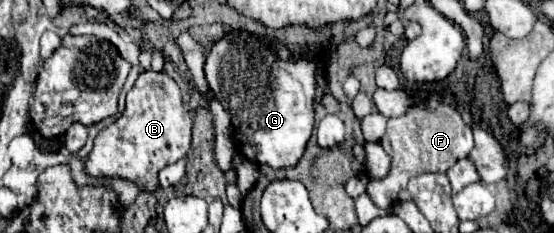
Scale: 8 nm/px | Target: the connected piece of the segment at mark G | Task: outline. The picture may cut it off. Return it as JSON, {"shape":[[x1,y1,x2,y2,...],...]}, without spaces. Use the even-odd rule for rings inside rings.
{"shape":[[230,29,206,55,204,73,216,99,232,117,238,155,272,169,294,167,314,129,316,67,302,51,302,61,278,61,258,35]]}

